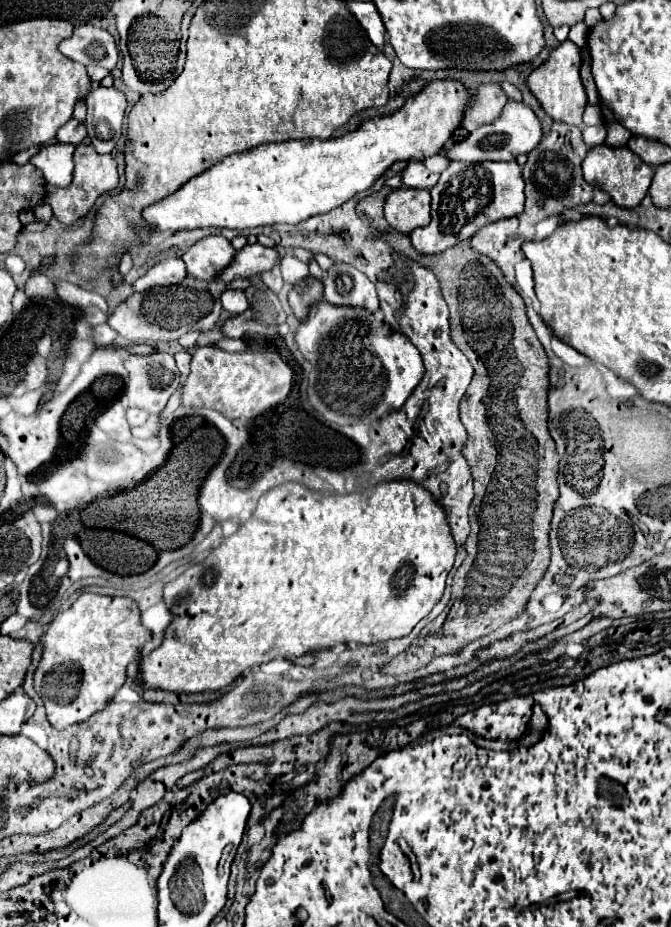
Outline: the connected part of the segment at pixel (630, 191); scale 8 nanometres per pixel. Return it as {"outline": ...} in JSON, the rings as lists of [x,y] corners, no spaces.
{"outline":[[[602,144],[592,148],[586,160],[582,162],[582,174],[590,186],[606,192],[612,198],[612,202],[620,208],[636,208],[642,202],[642,198],[648,194],[652,182],[652,168],[646,162],[642,162],[634,152],[630,152],[626,146],[610,148]]]}

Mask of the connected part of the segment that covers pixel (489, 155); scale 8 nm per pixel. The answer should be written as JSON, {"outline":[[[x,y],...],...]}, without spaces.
{"outline":[[[508,100],[502,108],[500,116],[486,126],[474,130],[464,142],[456,142],[450,148],[452,160],[466,160],[466,162],[482,162],[482,160],[514,160],[518,154],[532,152],[542,140],[542,126],[530,106],[524,102]]]}

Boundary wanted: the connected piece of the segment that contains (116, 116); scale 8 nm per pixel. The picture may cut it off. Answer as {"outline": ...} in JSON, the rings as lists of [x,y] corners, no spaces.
{"outline":[[[100,86],[86,96],[86,104],[88,104],[86,126],[92,146],[100,154],[112,152],[122,134],[126,96],[114,86],[112,88]]]}

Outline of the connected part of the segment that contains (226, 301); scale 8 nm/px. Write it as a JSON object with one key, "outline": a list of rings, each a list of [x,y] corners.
{"outline":[[[228,288],[224,294],[222,294],[222,304],[224,304],[224,310],[228,310],[232,316],[238,316],[242,314],[246,308],[248,308],[248,300],[244,296],[242,290],[232,290]]]}

